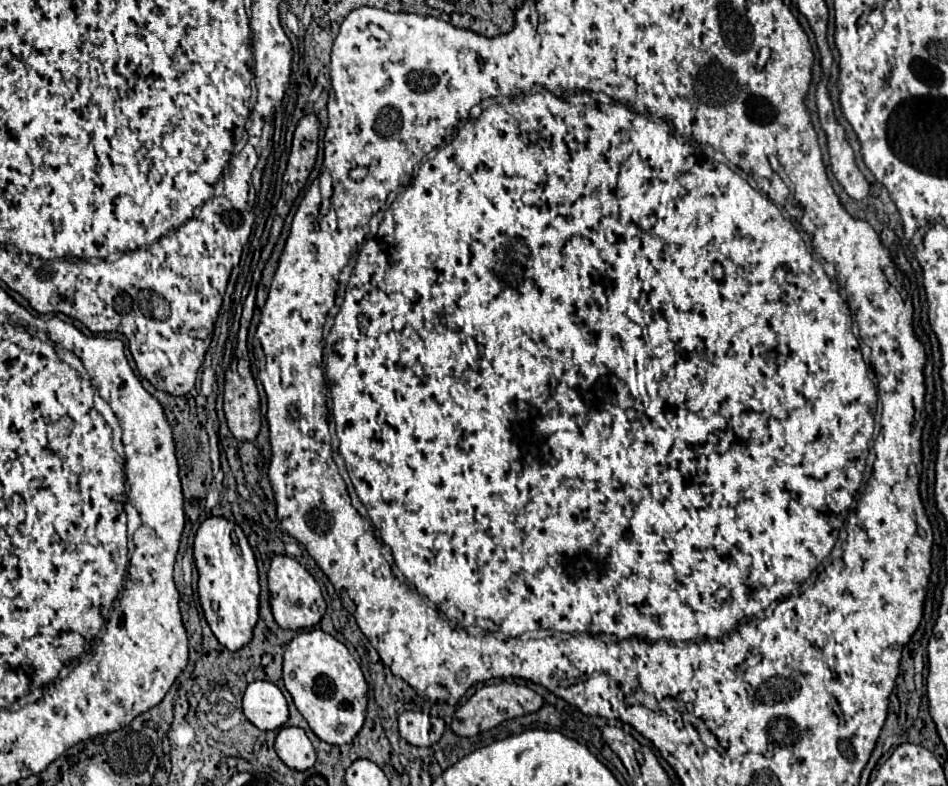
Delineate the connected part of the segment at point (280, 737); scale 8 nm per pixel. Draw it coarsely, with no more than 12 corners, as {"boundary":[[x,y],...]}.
{"boundary":[[281,728],[275,752],[285,766],[307,770],[315,750],[303,728]]}

